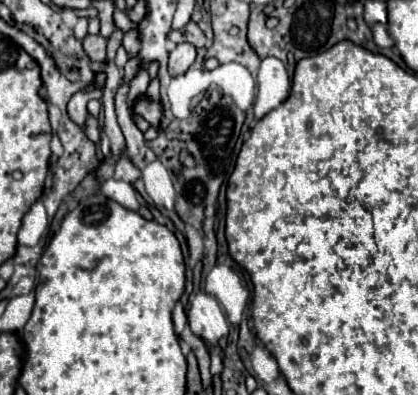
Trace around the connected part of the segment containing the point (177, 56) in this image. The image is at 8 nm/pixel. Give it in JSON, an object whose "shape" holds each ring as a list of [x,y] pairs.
{"shape":[[[191,43],[177,45],[169,53],[169,73],[171,73],[171,77],[185,75],[189,71],[189,67],[195,63],[195,57],[197,57],[197,49]]]}

